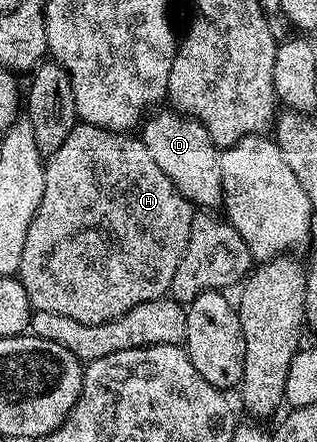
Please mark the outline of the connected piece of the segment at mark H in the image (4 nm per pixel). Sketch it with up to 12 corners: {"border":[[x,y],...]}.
{"border":[[139,136],[47,158],[18,276],[106,323],[165,296],[197,210]]}

